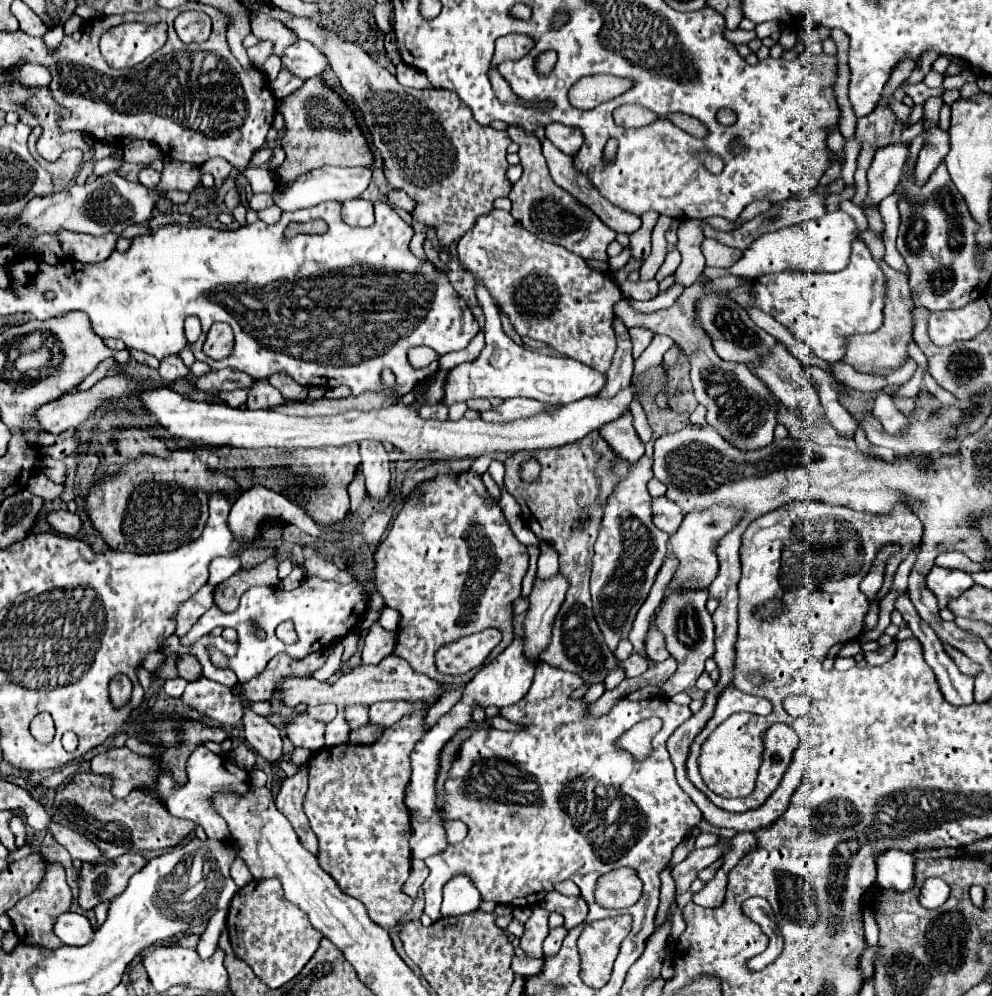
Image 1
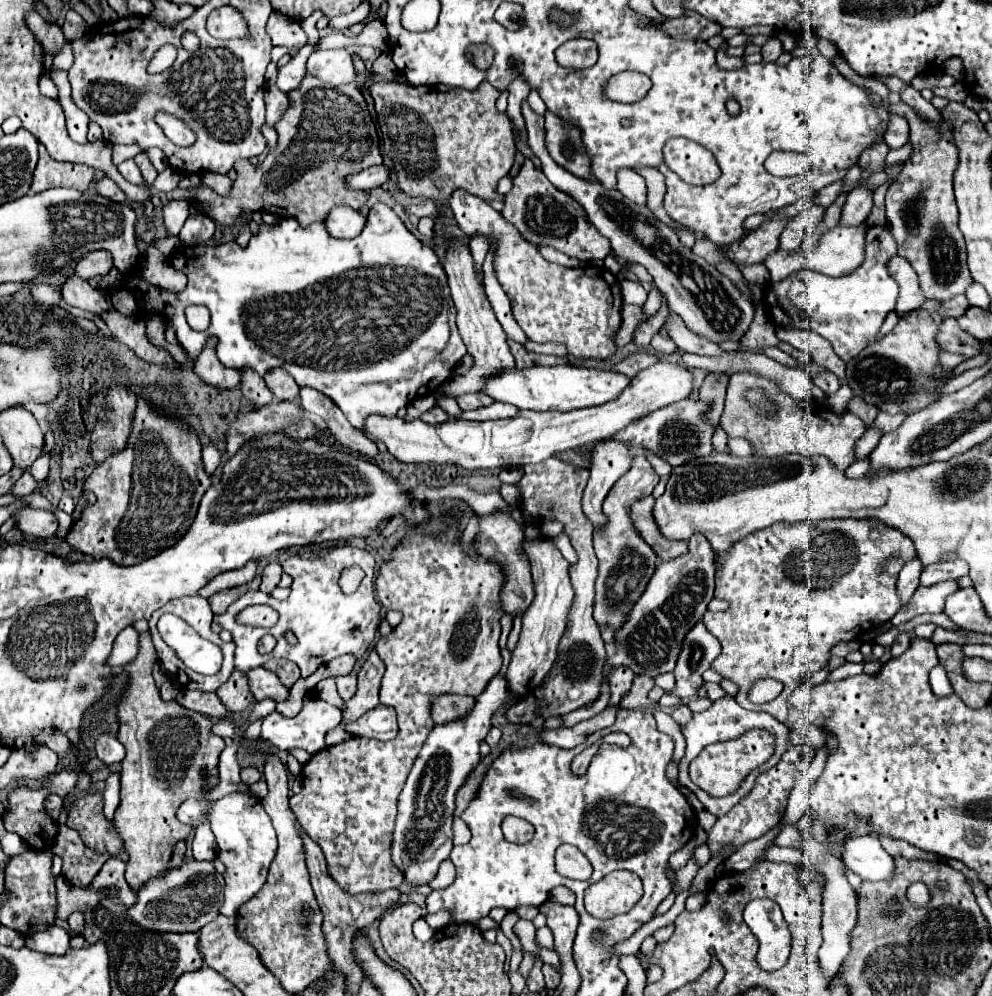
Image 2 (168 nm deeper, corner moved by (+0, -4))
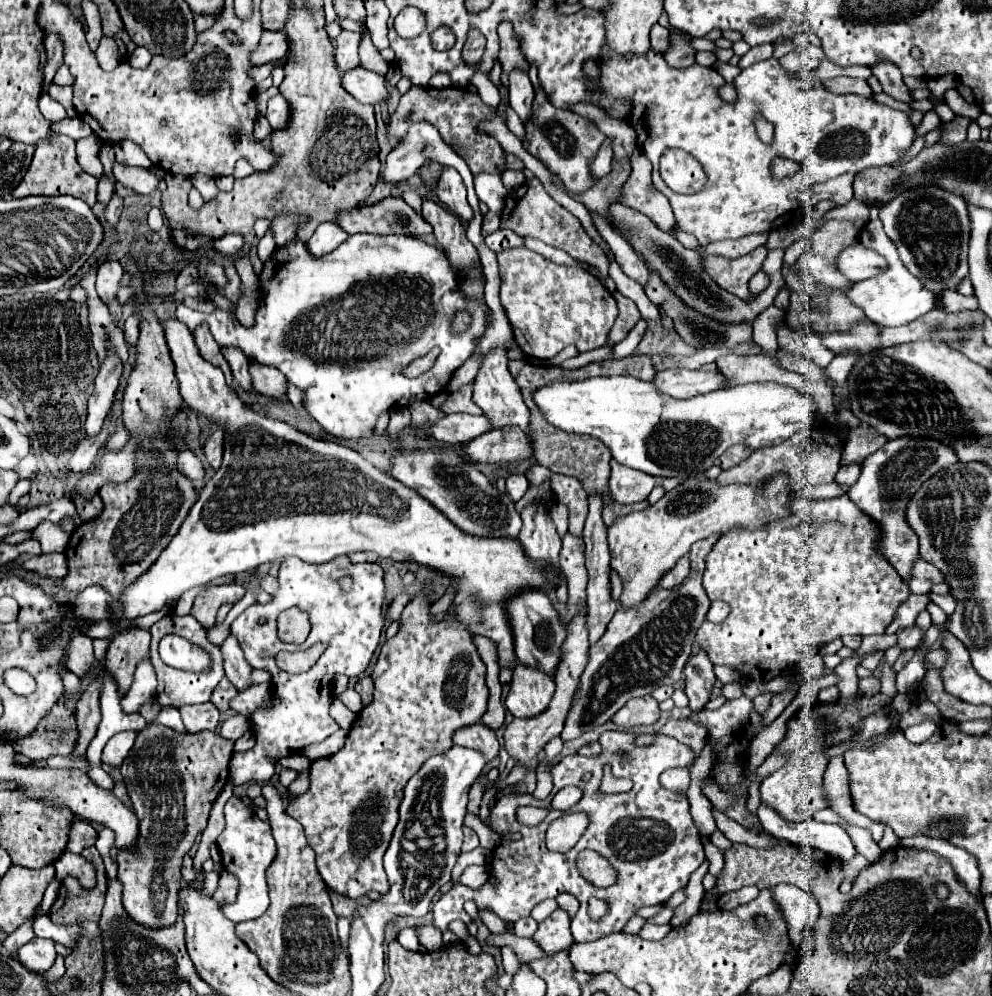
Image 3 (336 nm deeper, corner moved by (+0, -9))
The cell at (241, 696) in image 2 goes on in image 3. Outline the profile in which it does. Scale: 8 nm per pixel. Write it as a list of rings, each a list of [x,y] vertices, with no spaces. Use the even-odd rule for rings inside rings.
[[[224,677],[220,683],[218,683],[218,687],[214,689],[214,695],[210,697],[210,701],[218,707],[218,711],[220,713],[226,713],[230,707],[228,707],[228,703],[230,703],[230,699],[234,699],[238,695],[238,689]]]

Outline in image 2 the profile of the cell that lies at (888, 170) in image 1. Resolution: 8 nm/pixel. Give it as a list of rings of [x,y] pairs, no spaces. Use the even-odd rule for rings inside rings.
[[[856,186],[850,194],[848,194],[848,200],[842,208],[842,218],[840,218],[840,224],[846,224],[846,226],[858,226],[862,224],[870,210],[872,210],[872,204],[874,204],[874,192],[866,186]]]

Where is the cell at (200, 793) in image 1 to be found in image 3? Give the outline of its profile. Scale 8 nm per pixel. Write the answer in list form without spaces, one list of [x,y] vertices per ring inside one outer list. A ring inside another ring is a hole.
[[[236,795],[230,797],[230,801],[224,807],[224,817],[226,817],[226,827],[216,839],[216,843],[222,853],[224,869],[238,877],[240,889],[238,889],[236,901],[232,905],[224,905],[222,913],[230,917],[234,923],[240,923],[240,921],[250,921],[250,919],[260,917],[268,907],[266,869],[276,857],[276,843],[274,843],[270,825],[258,819],[258,815],[248,805],[244,805],[240,797]]]

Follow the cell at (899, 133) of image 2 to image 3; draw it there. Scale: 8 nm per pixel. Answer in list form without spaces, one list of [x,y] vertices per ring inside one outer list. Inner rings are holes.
[[[930,111],[930,113],[926,113],[926,115],[924,115],[924,119],[922,119],[922,123],[920,123],[920,127],[918,127],[916,131],[918,131],[918,135],[926,135],[928,131],[936,129],[940,123],[942,123],[942,121],[940,121],[940,117],[938,117],[934,111]]]

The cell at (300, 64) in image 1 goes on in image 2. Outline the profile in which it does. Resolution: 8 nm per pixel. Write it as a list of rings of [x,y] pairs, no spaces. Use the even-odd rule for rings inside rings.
[[[318,50],[308,56],[308,74],[314,74],[328,86],[340,86],[356,80],[352,58],[346,50]]]

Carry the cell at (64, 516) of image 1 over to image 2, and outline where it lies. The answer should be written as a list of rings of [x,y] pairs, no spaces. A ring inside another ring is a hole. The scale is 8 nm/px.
[[[26,506],[22,510],[16,510],[14,516],[16,516],[16,526],[24,534],[30,534],[36,538],[54,536],[58,530],[56,516],[52,512],[46,512],[46,510],[34,510],[34,508]]]

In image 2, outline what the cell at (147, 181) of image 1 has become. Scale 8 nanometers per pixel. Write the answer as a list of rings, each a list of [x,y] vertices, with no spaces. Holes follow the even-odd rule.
[[[126,160],[126,162],[118,164],[118,172],[120,172],[128,182],[132,182],[132,184],[140,184],[140,186],[146,184],[146,180],[144,180],[144,176],[140,174],[138,166],[134,164],[134,160]]]

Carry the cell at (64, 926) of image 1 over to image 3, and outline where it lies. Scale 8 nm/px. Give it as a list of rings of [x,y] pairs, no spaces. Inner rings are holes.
[[[34,937],[30,943],[18,949],[18,961],[28,971],[48,971],[54,965],[54,959],[56,959],[56,949],[50,939]]]

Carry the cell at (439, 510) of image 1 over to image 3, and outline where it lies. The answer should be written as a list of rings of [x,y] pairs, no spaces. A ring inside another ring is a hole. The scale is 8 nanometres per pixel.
[[[430,589],[414,597],[414,601],[402,611],[402,629],[394,639],[384,643],[372,671],[376,685],[374,701],[358,713],[344,747],[332,757],[320,758],[312,763],[310,789],[294,801],[288,801],[286,807],[286,813],[304,827],[308,845],[316,853],[316,867],[324,883],[332,891],[352,899],[362,897],[368,891],[388,891],[390,885],[382,867],[382,857],[392,839],[392,831],[398,825],[398,807],[408,779],[420,771],[428,757],[446,753],[450,745],[454,745],[454,731],[478,723],[488,703],[488,687],[484,681],[486,667],[470,639],[472,635],[462,623],[450,617],[432,625],[428,617],[428,593]]]

